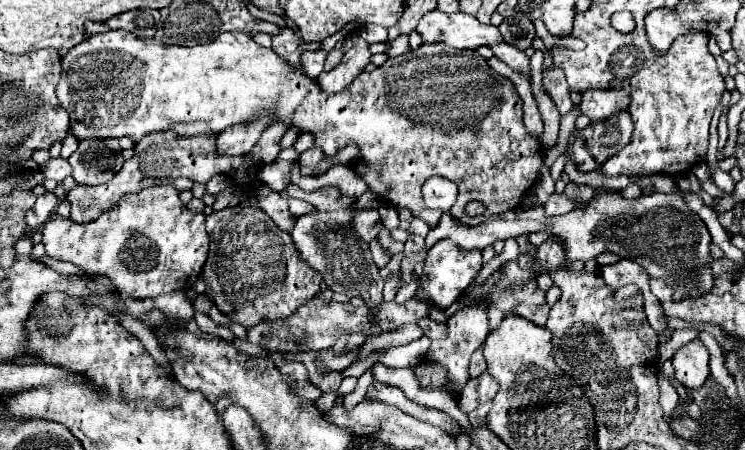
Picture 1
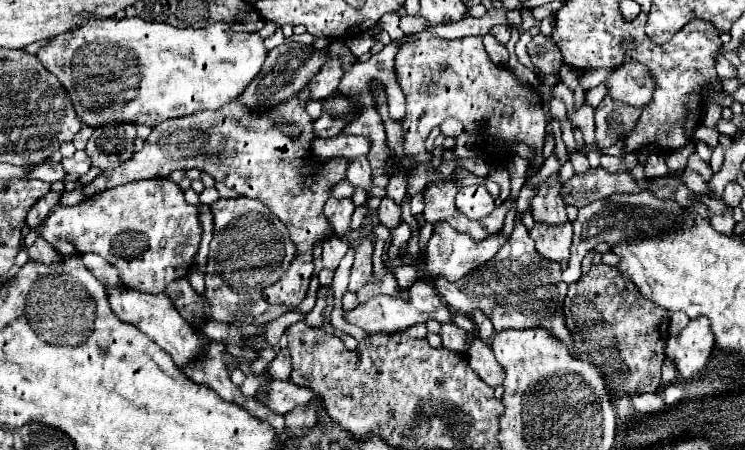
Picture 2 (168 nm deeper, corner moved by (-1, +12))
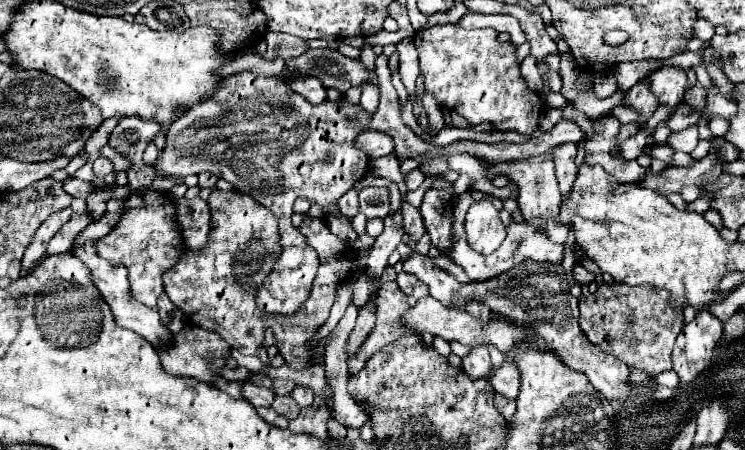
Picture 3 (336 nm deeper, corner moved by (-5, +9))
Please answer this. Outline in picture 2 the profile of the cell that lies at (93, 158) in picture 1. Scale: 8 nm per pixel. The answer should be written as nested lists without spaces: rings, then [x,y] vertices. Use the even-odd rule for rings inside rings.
[[[134,124],[100,126],[88,140],[86,152],[92,158],[92,166],[98,166],[102,170],[114,170],[122,162],[130,160],[134,152],[134,140],[136,140]]]

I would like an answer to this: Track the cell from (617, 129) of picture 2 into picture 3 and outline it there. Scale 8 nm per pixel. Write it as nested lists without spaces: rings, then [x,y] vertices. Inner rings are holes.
[[[640,81],[624,93],[624,105],[634,109],[640,117],[650,119],[650,115],[658,107],[658,99],[654,99],[654,95],[650,95],[650,91],[648,91],[648,85]]]

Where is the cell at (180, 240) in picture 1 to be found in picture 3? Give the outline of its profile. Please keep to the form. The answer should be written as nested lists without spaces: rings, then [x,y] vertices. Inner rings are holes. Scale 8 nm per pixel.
[[[164,195],[162,205],[144,205],[136,209],[124,207],[112,231],[96,241],[96,251],[102,259],[110,263],[122,263],[128,269],[128,281],[134,299],[148,307],[156,307],[158,297],[164,293],[162,275],[176,267],[176,263],[186,253],[186,243],[182,233],[174,229],[176,225],[176,203],[170,195]]]

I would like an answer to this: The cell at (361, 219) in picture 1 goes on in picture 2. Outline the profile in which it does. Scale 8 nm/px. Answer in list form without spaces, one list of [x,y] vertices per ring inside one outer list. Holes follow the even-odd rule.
[[[382,198],[382,202],[380,202],[380,208],[376,210],[378,212],[378,218],[380,218],[380,222],[386,226],[386,228],[390,228],[390,230],[394,230],[394,228],[398,228],[400,226],[400,222],[402,222],[402,212],[400,212],[400,206],[392,200],[392,198]]]

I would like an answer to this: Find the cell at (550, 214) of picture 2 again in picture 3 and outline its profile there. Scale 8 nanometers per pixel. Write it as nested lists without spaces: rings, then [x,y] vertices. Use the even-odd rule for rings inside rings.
[[[564,143],[554,153],[554,167],[556,167],[556,177],[558,177],[558,187],[560,187],[562,199],[566,199],[566,195],[570,195],[576,173],[578,173],[578,169],[574,165],[576,151],[578,149],[574,143]]]

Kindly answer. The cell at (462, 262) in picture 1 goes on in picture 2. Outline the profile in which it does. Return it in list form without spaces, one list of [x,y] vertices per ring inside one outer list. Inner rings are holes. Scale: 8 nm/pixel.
[[[438,222],[438,224],[434,224],[432,238],[430,238],[428,248],[424,252],[424,272],[428,276],[446,276],[446,280],[458,280],[458,278],[470,274],[474,268],[486,264],[490,258],[494,258],[496,252],[506,242],[508,242],[508,238],[500,232],[498,236],[490,236],[490,240],[476,244],[474,240],[470,240],[470,236],[460,234],[448,222]]]

